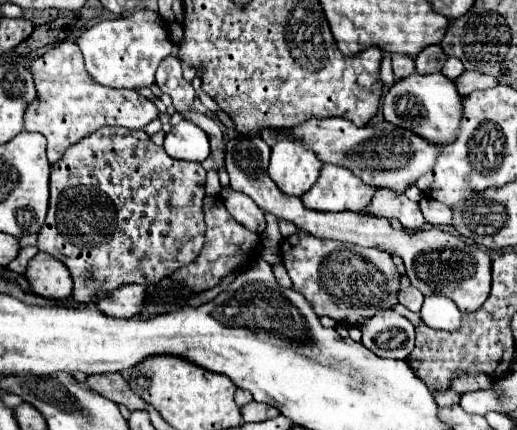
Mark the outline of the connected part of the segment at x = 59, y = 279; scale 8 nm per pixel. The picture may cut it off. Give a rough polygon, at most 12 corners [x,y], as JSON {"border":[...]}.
{"border":[[47,253],[29,261],[25,277],[33,293],[67,299],[73,279]]}

